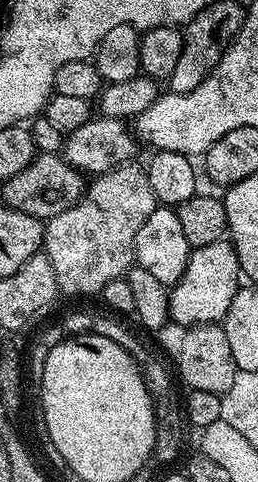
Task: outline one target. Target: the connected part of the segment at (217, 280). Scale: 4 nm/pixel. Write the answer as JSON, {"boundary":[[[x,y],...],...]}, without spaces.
{"boundary":[[[231,240],[206,243],[206,247],[192,250],[182,279],[178,279],[178,283],[171,286],[168,295],[169,318],[173,322],[177,321],[178,324],[184,325],[183,327],[223,322],[226,311],[230,311],[230,303],[234,300],[234,295],[241,287],[240,264]]]}

